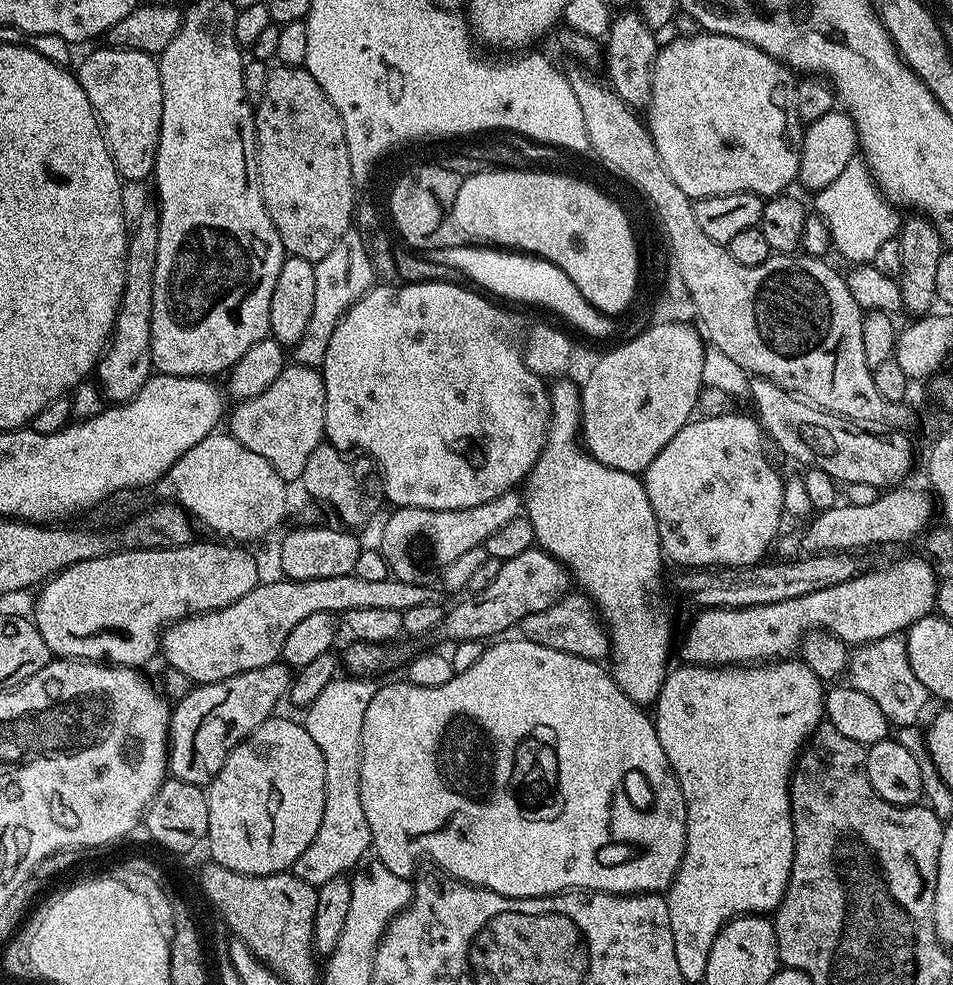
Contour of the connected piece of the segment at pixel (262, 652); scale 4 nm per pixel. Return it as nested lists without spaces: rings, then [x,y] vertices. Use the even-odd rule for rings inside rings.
[[[355,574],[314,580],[279,579],[257,584],[250,594],[222,610],[187,616],[177,624],[169,624],[160,638],[163,663],[178,670],[178,674],[186,674],[193,685],[222,682],[234,674],[277,663],[283,657],[290,630],[294,630],[302,618],[310,618],[310,614],[343,614],[367,609],[405,612],[410,606],[434,604],[438,600],[435,587],[402,582],[391,575],[382,578],[382,582],[358,578]]]

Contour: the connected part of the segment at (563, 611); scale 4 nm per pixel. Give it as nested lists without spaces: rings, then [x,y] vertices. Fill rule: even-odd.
[[[579,590],[569,591],[567,596],[554,602],[554,606],[546,606],[546,610],[522,618],[518,632],[523,639],[538,642],[538,646],[550,646],[550,650],[562,650],[562,654],[574,654],[587,660],[603,661],[610,652],[610,641],[600,613],[590,597]]]

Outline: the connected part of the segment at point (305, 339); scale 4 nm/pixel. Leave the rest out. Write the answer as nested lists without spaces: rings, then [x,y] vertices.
[[[350,230],[342,234],[338,246],[315,264],[314,270],[314,314],[310,314],[310,326],[306,334],[294,345],[295,363],[306,368],[319,369],[326,358],[326,346],[338,326],[338,322],[366,293],[374,287],[372,259],[364,238],[359,231]]]

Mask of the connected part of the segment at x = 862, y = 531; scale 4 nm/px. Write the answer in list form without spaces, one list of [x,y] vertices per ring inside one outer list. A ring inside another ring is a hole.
[[[892,486],[881,491],[872,499],[870,506],[854,506],[840,502],[835,508],[817,511],[805,523],[809,524],[801,532],[792,532],[789,536],[784,534],[779,537],[779,555],[784,558],[795,558],[801,554],[818,552],[846,552],[857,550],[856,548],[868,548],[871,544],[902,544],[911,536],[919,537],[933,523],[931,522],[932,504],[934,508],[933,493],[928,490],[923,492],[920,488],[900,487]]]

